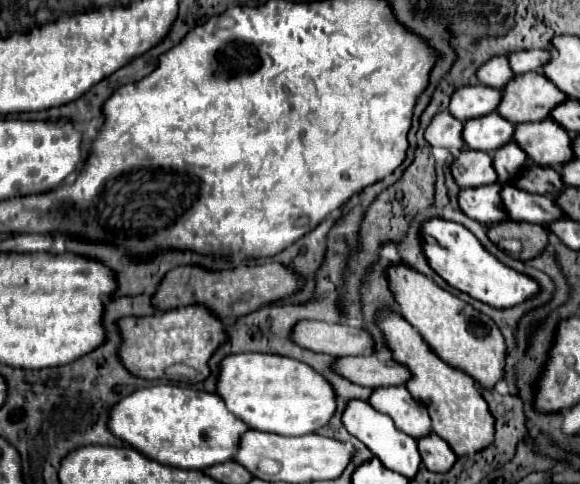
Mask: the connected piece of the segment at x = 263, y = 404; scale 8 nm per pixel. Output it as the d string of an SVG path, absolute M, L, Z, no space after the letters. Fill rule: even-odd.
M238 353L224 357L218 369L218 397L250 429L276 435L306 435L324 427L336 411L336 395L330 383L296 359L268 353Z

